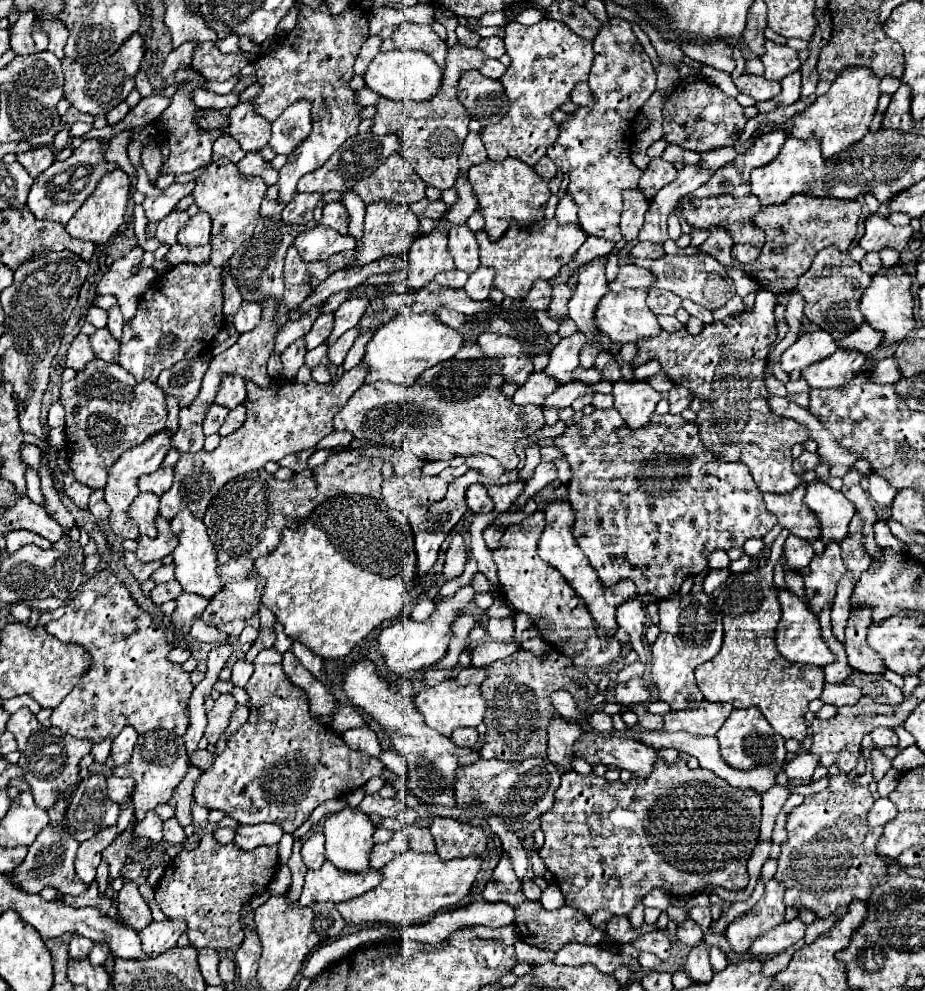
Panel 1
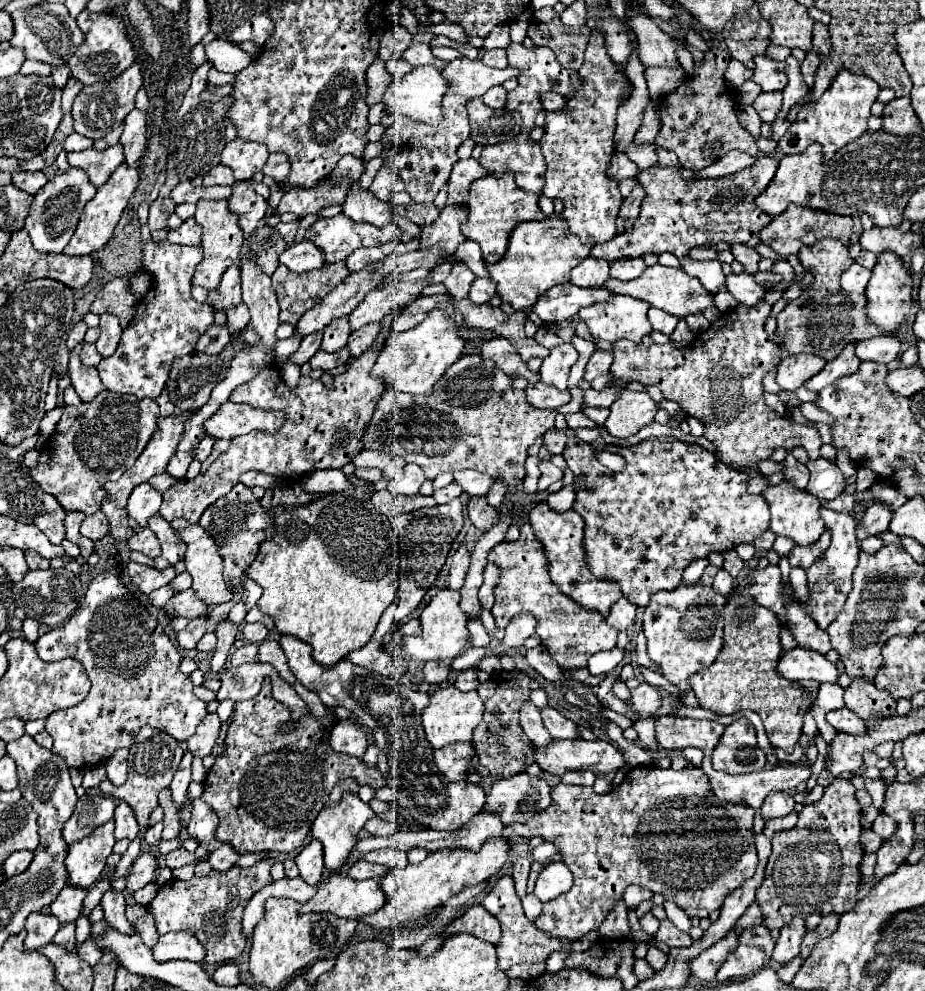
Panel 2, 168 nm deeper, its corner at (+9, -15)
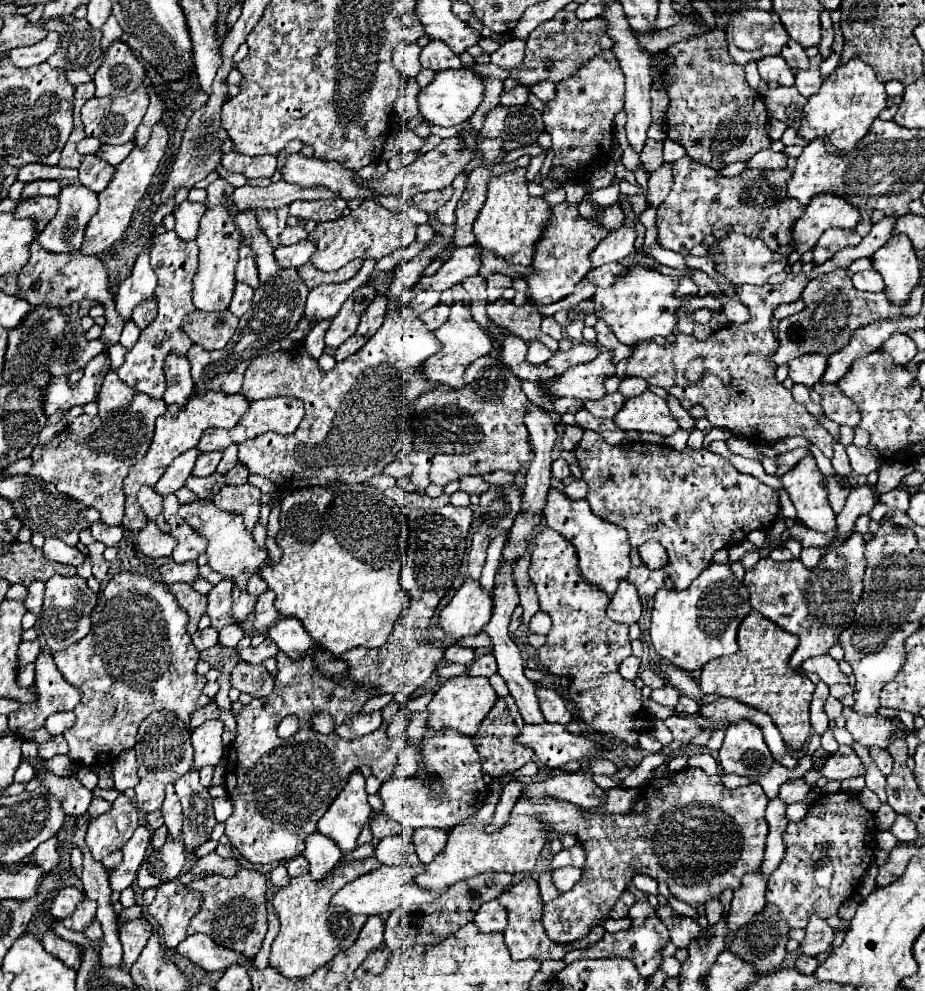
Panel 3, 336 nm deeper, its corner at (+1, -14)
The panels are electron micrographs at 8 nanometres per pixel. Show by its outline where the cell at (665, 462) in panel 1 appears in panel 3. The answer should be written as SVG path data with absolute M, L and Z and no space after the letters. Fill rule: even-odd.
M584 430L584 436L576 448L578 464L582 468L582 478L588 482L586 500L596 516L616 526L628 530L628 538L632 544L630 560L632 568L628 580L638 588L640 596L654 596L656 590L684 590L690 582L708 566L712 564L712 556L720 548L730 548L746 538L752 530L766 530L780 514L778 492L770 486L762 484L750 474L738 472L730 460L714 454L710 450L692 450L686 448L676 452L674 448L650 442L626 442L620 446L612 446L602 440L600 434L592 430ZM646 540L658 540L668 550L668 566L662 570L648 570L640 556L638 544Z

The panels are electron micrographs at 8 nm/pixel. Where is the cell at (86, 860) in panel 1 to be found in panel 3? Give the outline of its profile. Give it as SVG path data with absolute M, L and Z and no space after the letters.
M120 794L112 808L98 818L88 822L86 844L96 860L102 860L114 850L120 850L138 828L138 810L132 806L130 798Z

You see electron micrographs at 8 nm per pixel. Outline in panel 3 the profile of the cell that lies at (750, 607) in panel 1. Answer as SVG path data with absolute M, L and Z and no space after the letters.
M752 610L738 630L740 650L734 656L714 658L702 668L700 688L704 694L720 694L724 698L740 700L748 706L764 710L776 722L784 742L800 750L810 736L808 708L814 692L814 684L790 668L790 656L798 646L798 638L780 630L774 622L766 620L760 612Z

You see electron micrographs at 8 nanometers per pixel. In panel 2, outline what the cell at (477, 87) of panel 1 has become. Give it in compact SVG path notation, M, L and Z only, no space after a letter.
M482 99L466 103L472 139L476 145L494 145L520 133L520 115L508 109L492 109Z

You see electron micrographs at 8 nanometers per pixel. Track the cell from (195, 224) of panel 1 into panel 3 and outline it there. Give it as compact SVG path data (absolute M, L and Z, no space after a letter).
M184 200L176 210L174 210L174 218L176 218L176 234L184 240L196 240L198 234L198 224L202 220L206 212L204 204L194 204L190 200Z

